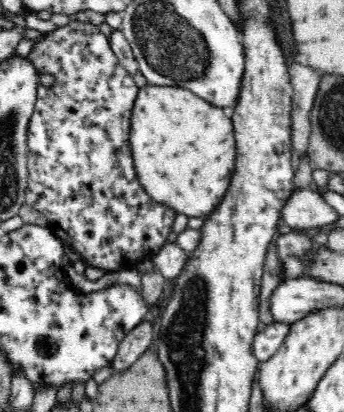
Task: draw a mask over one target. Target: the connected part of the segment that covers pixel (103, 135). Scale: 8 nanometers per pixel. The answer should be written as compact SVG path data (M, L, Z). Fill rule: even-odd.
M70 21L62 27L56 27L48 38L43 38L35 44L29 59L34 63L38 72L51 74L54 78L49 87L40 85L37 88L37 99L34 114L31 116L27 128L28 145L28 178L25 190L25 204L40 211L46 217L47 227L60 241L72 248L85 259L88 266L102 269L104 272L116 272L134 269L138 264L146 260L152 260L158 255L159 249L168 242L168 236L172 231L176 212L169 206L156 202L148 196L141 186L134 170L129 132L131 131L132 109L139 92L139 87L134 82L132 75L124 68L112 50L109 37L102 34L95 24Z

